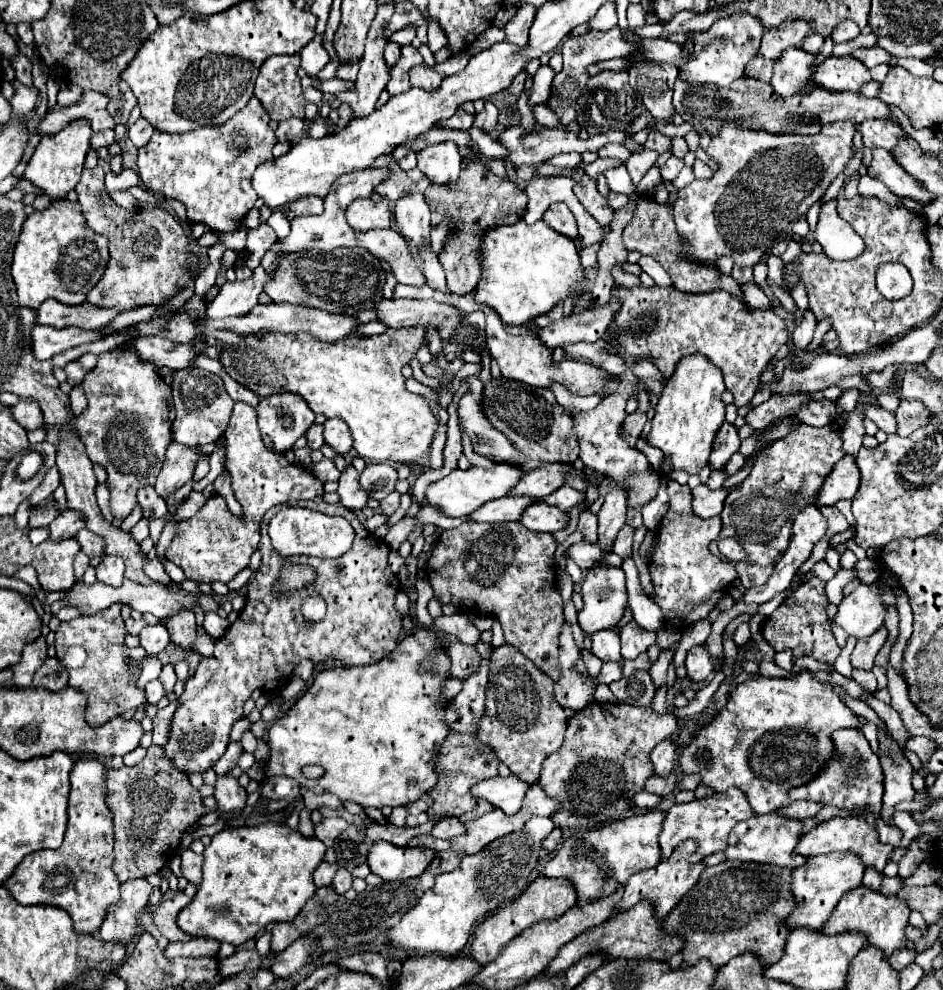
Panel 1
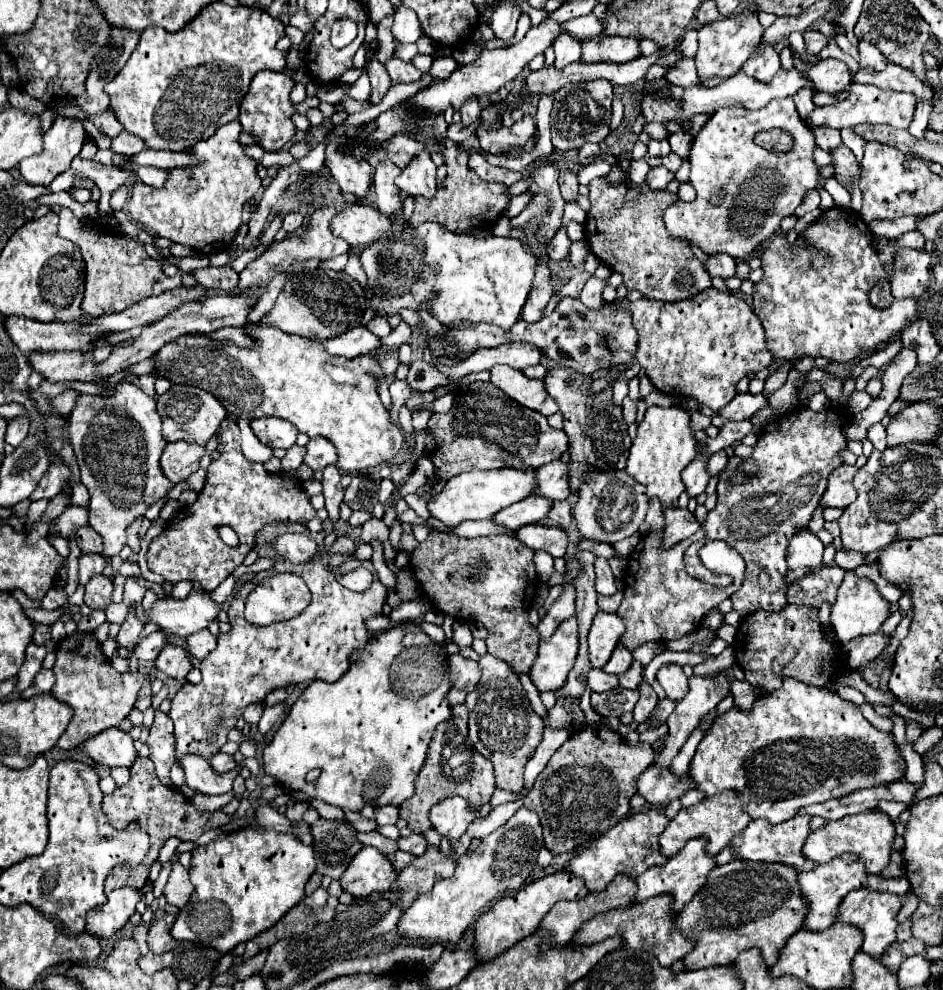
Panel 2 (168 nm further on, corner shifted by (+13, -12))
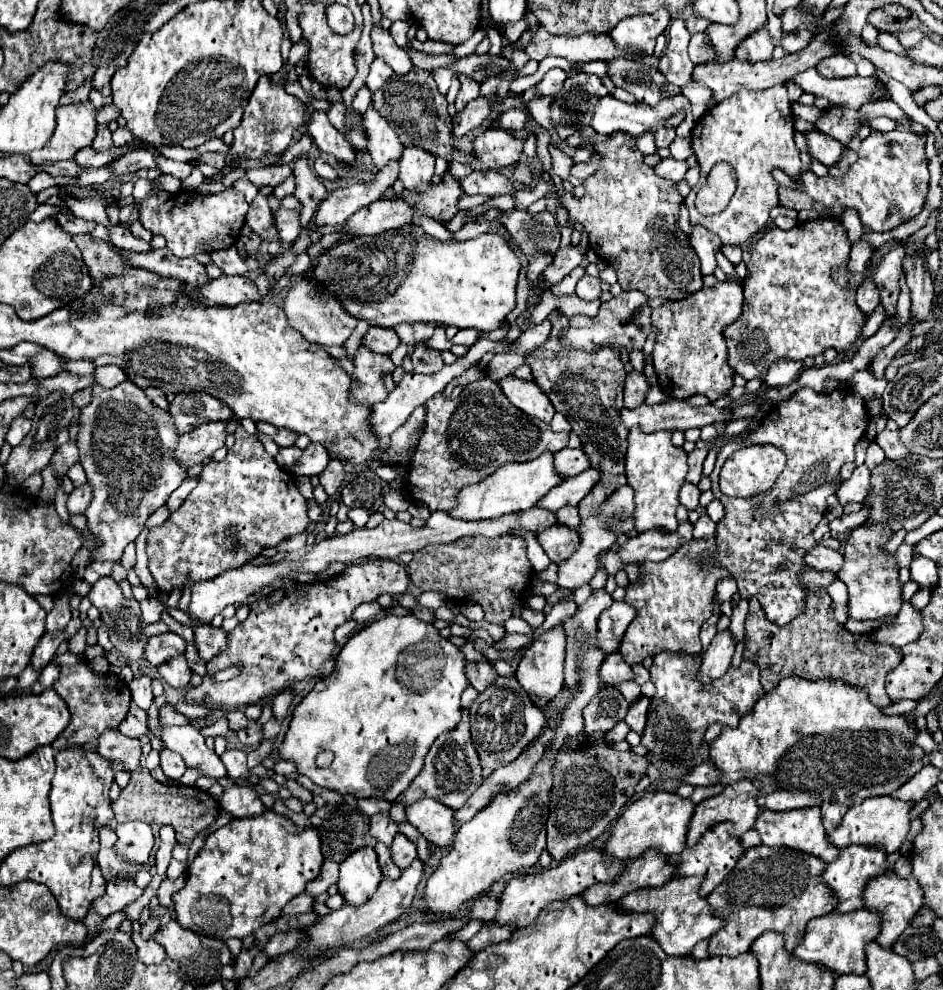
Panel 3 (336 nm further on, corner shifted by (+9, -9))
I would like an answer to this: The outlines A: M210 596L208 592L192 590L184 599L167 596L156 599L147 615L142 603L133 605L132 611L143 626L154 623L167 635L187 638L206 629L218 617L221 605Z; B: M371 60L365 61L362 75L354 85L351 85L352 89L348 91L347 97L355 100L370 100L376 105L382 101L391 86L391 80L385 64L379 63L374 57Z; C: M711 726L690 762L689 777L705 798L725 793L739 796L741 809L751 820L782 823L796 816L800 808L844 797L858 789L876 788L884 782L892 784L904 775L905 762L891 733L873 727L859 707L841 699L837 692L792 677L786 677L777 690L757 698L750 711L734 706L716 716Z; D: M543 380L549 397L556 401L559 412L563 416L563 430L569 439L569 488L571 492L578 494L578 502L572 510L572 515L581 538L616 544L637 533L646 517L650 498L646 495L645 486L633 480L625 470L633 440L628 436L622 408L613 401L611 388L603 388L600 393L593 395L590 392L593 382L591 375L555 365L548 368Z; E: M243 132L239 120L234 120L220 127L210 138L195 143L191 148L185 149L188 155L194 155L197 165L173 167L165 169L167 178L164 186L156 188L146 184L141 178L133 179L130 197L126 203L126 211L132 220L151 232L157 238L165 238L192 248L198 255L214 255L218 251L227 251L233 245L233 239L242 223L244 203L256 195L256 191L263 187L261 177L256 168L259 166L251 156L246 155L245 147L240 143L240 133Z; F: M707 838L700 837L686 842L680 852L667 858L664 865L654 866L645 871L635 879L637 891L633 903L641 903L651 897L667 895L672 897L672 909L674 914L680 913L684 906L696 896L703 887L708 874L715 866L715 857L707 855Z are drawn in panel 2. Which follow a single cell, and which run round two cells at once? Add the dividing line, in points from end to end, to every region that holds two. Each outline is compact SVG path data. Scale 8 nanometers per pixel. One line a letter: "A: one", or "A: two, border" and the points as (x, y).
A: one
B: two, border (369, 61), (366, 71), (370, 83), (369, 99)
C: one
D: two, border (624, 470), (597, 469), (587, 465), (582, 471), (581, 482), (577, 492)
E: one
F: one

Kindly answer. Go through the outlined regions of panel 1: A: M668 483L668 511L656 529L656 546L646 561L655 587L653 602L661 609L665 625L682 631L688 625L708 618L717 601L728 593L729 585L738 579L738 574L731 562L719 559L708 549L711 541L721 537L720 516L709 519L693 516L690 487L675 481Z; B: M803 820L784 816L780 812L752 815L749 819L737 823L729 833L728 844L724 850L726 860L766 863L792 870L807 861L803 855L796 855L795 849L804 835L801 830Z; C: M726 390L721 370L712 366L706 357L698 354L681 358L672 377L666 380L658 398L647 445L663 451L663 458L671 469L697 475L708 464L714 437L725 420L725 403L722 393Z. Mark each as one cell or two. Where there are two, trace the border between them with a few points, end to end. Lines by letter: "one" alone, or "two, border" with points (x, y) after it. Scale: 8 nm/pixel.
A: one
B: one
C: one

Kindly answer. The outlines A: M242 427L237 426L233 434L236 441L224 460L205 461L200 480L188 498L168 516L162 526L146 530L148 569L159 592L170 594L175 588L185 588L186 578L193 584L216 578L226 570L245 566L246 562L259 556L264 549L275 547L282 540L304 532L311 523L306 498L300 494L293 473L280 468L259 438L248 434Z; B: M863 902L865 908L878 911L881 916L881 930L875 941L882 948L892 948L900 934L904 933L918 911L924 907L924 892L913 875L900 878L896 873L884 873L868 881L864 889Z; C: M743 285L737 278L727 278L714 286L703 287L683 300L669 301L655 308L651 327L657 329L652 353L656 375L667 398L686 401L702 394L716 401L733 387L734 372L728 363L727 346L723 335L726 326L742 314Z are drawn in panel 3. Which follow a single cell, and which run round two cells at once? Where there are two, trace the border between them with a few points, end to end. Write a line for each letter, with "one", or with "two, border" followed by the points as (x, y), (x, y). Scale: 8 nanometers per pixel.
A: one
B: one
C: one

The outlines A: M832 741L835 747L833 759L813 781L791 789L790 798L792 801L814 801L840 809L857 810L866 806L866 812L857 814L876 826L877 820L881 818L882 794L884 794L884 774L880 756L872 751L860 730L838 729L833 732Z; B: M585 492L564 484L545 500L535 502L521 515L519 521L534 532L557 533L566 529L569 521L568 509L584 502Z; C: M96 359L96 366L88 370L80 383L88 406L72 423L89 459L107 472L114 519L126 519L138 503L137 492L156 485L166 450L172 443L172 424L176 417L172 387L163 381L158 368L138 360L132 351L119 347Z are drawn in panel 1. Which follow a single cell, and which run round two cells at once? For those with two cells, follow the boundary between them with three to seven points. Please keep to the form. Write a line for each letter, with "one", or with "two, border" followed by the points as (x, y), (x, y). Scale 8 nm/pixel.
A: one
B: two, border (543, 500), (555, 506), (566, 512)
C: one

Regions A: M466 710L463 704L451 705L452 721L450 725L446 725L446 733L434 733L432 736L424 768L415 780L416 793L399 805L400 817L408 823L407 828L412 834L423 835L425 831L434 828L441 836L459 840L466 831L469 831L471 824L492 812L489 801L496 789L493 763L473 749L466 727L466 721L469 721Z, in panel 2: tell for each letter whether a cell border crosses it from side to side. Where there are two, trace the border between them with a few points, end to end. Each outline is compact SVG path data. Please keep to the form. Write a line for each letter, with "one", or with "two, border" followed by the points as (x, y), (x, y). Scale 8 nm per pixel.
A: two, border (488, 802), (475, 808), (459, 795), (445, 797), (429, 810), (428, 819), (432, 828)

